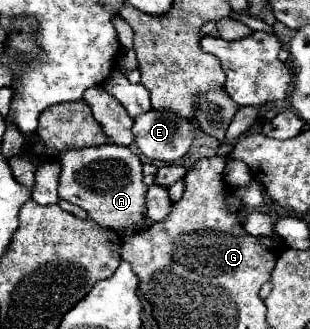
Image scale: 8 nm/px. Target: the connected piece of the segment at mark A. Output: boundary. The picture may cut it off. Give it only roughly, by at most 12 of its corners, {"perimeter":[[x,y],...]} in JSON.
{"perimeter":[[125,146],[67,150],[59,198],[103,228],[145,216],[141,160]]}

